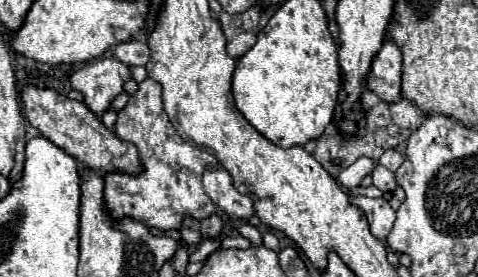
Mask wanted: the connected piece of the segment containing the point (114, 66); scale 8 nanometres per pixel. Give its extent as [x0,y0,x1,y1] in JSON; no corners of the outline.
[71,59,129,115]

